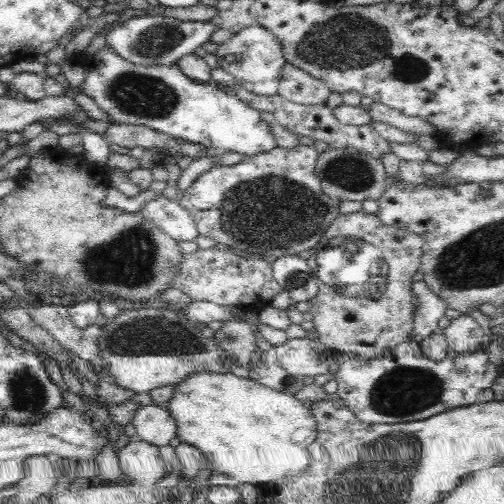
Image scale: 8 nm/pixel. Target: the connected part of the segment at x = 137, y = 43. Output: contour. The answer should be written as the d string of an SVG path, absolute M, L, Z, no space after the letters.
M143 15L130 18L113 26L106 36L109 46L118 56L136 65L156 66L156 64L177 64L186 56L210 40L210 35L218 28L210 21L182 21L176 18Z

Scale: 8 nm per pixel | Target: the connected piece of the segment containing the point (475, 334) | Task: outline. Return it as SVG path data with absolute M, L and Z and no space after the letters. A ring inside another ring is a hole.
M467 314L451 319L442 334L449 348L458 353L476 352L476 348L484 348L487 341L482 327Z

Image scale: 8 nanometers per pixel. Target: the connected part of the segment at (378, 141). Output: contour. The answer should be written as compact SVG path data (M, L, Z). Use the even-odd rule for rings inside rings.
M220 67L211 70L212 82L216 86L228 93L230 96L235 96L240 100L243 100L246 104L252 108L259 110L260 112L272 112L276 118L276 123L283 126L292 132L294 135L306 136L314 141L324 141L330 147L334 149L346 149L352 146L356 151L364 153L374 159L380 159L384 154L391 153L390 143L383 138L374 127L363 124L363 125L350 125L341 123L334 113L333 108L328 107L327 104L306 106L303 104L296 104L290 102L277 92L274 96L262 96L252 93L252 91L246 90L242 85L238 84L238 81L230 75L230 73L222 70Z

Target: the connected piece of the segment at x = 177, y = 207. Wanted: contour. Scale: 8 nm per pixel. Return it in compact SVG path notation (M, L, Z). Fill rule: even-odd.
M162 194L158 197L139 211L139 216L178 241L194 241L199 234L193 217L176 200L169 200Z

